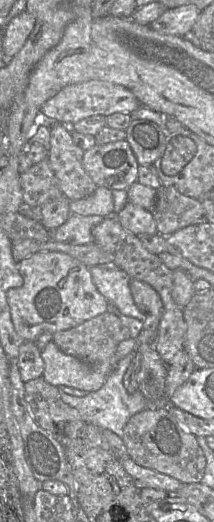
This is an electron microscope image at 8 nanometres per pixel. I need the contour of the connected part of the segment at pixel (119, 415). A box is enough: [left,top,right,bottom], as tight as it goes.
[61,350,148,438]

